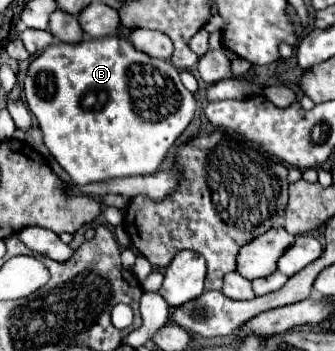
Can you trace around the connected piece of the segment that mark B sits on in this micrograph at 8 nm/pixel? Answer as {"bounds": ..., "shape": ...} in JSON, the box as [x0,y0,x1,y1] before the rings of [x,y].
{"bounds":[23,37,195,187],"shape":[[[119,37],[89,39],[75,45],[49,45],[29,65],[23,91],[27,105],[43,131],[47,149],[77,187],[129,175],[155,173],[195,115],[195,97],[181,83],[179,71],[169,61],[151,59]]]}

